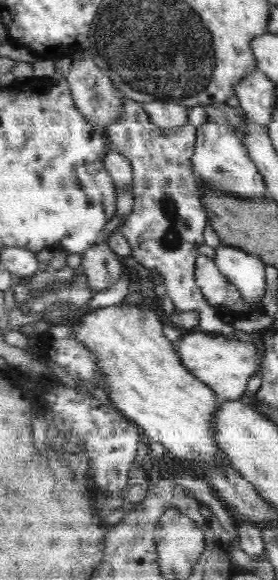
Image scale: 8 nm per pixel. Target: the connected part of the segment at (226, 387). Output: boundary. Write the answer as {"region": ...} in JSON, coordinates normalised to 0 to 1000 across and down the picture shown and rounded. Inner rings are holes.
{"region":[[[701,569],[687,576],[655,579],[629,595],[651,628],[694,643],[698,650],[752,664],[799,691],[863,690],[863,681],[878,681],[885,674],[892,653],[921,643],[935,629],[935,616],[914,598],[863,591],[856,584],[820,584],[802,578],[763,581],[748,572]]]}

